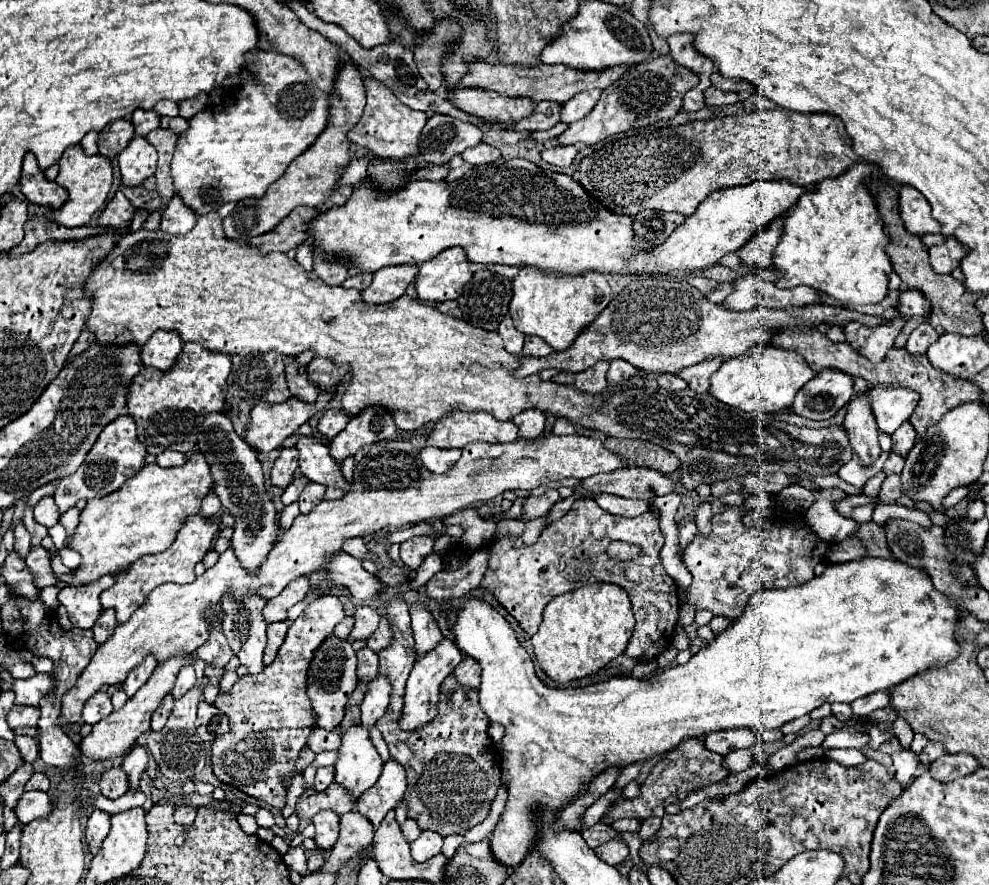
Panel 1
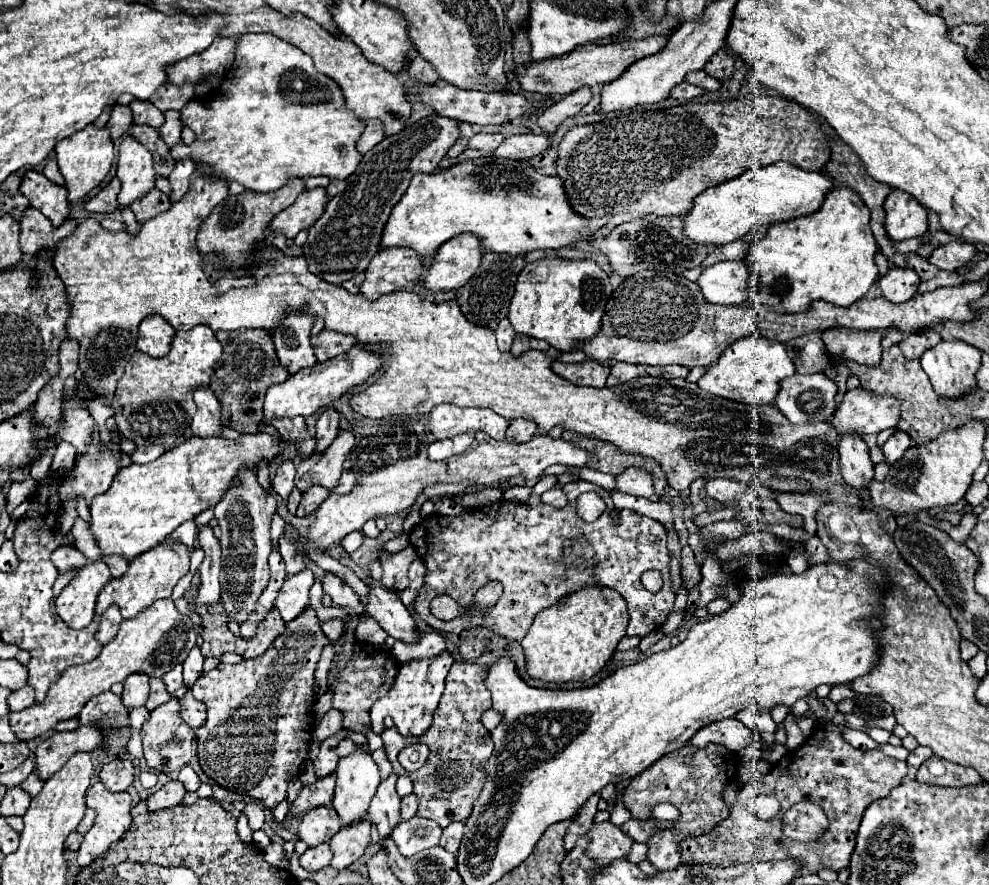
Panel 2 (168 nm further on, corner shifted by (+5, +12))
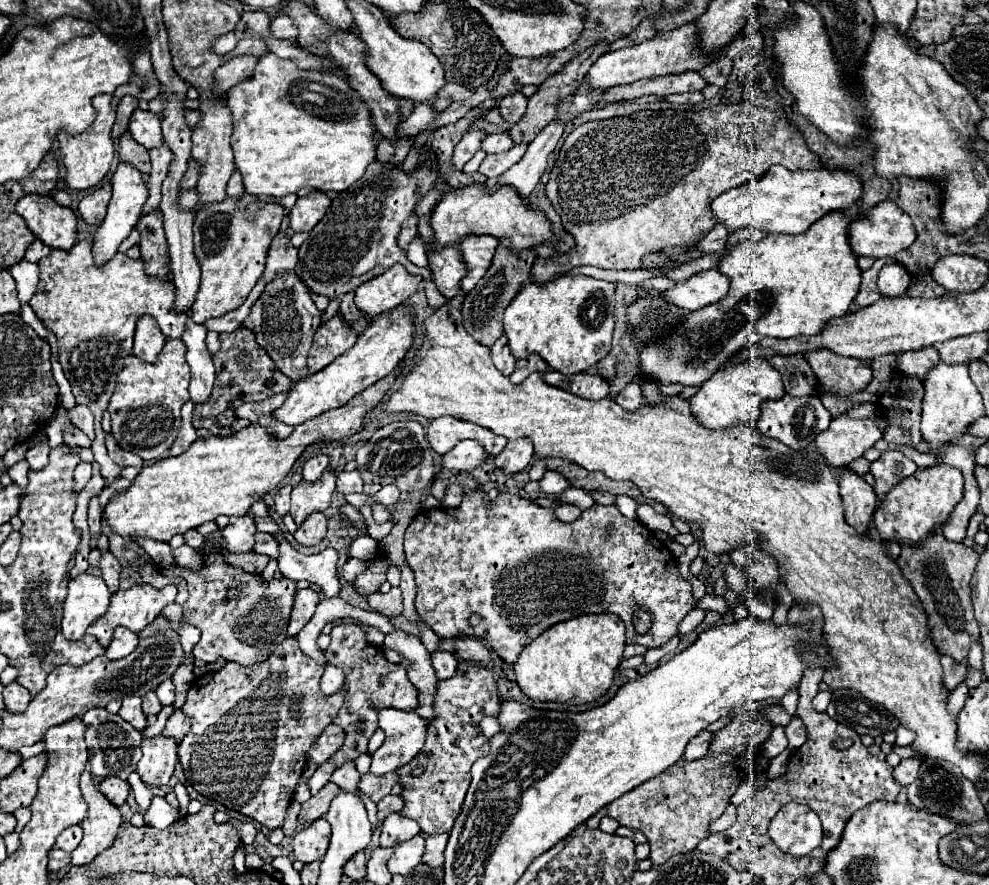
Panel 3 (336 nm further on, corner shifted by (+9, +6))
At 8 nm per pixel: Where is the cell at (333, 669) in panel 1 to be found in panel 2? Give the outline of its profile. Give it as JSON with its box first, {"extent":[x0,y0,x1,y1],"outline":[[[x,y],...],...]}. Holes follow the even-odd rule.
{"extent":[312,710,342,744],"outline":[[[328,710],[328,712],[322,716],[322,720],[318,722],[312,740],[320,744],[320,742],[326,740],[328,736],[336,734],[340,728],[342,728],[342,712],[340,712],[340,710]]]}

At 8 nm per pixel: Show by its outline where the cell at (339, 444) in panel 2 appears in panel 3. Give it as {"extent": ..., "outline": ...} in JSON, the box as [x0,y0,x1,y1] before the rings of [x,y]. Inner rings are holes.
{"extent":[290,470,336,526],"outline":[[[326,470],[316,484],[300,482],[292,490],[292,510],[290,516],[300,526],[312,512],[324,512],[330,506],[332,492],[336,488],[336,474]]]}

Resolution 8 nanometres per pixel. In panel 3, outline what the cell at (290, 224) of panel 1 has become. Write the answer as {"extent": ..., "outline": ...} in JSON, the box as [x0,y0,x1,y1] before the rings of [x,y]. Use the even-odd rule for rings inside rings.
{"extent":[290,190,332,232],"outline":[[[312,190],[308,196],[298,198],[290,210],[290,228],[294,232],[310,232],[322,220],[330,204],[332,202],[328,202],[326,192],[322,190]]]}

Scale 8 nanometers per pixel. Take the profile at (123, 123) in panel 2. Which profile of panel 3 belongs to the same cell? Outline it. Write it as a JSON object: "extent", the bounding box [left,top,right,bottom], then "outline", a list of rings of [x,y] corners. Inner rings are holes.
{"extent":[112,96,138,138],"outline":[[[124,96],[116,108],[116,124],[112,128],[112,136],[120,138],[126,130],[128,130],[128,120],[132,116],[132,112],[138,108],[138,100],[132,96]]]}

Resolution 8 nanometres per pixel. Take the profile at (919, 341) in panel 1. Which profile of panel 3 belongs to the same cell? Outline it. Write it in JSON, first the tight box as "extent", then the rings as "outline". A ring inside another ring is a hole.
{"extent":[898,348,940,380],"outline":[[[922,348],[920,352],[902,352],[898,354],[898,370],[902,374],[914,376],[918,380],[924,380],[924,376],[940,362],[940,354],[936,348]]]}

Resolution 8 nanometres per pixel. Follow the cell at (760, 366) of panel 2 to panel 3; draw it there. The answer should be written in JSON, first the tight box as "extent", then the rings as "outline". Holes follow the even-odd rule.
{"extent":[690,358,784,430],"outline":[[[754,358],[742,364],[730,364],[718,370],[708,382],[704,382],[694,398],[690,398],[690,412],[710,430],[726,430],[730,426],[754,426],[760,416],[760,406],[766,400],[780,400],[784,396],[784,384],[780,372],[776,372],[768,360]]]}

